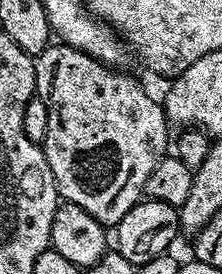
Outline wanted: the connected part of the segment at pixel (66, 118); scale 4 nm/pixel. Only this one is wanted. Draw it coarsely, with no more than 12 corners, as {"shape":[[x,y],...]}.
{"shape":[[73,47],[34,62],[59,198],[122,221],[170,143],[161,100]]}

